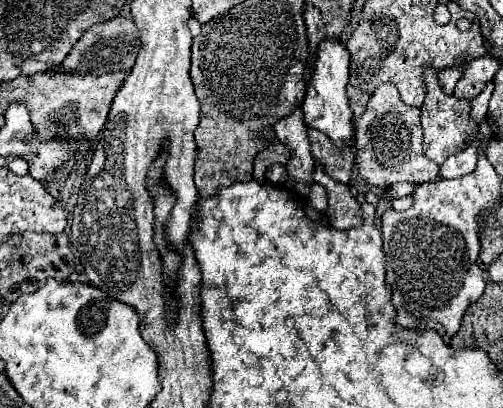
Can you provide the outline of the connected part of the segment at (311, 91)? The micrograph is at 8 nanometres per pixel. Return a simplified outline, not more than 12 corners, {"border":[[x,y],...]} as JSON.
{"border":[[340,39],[318,45],[304,121],[336,145],[352,143]]}

